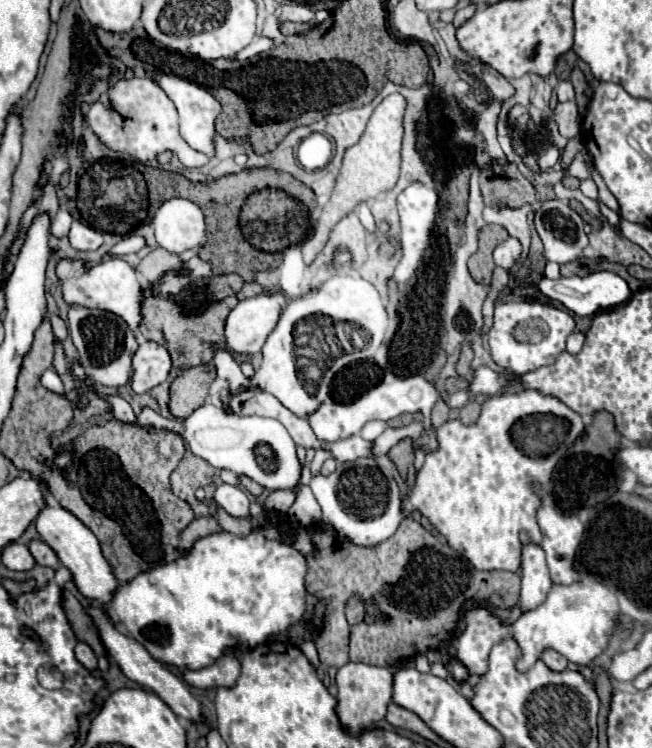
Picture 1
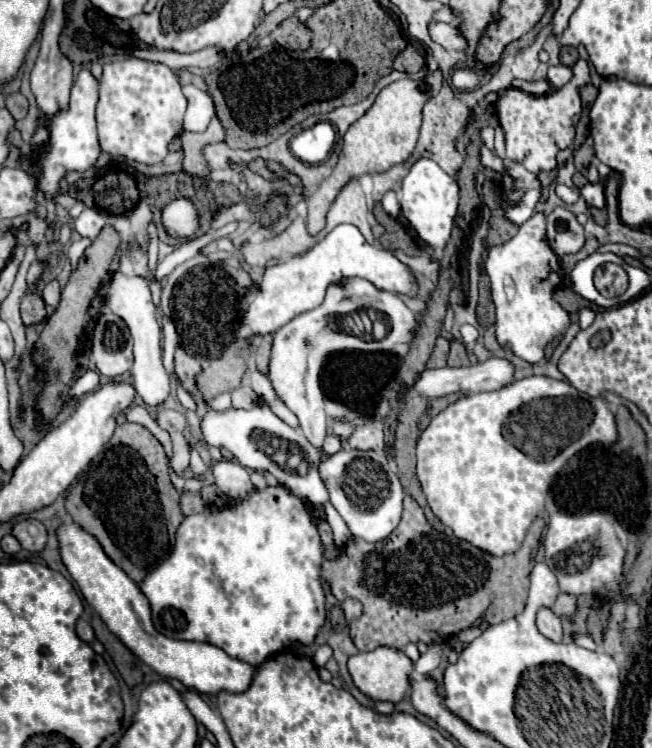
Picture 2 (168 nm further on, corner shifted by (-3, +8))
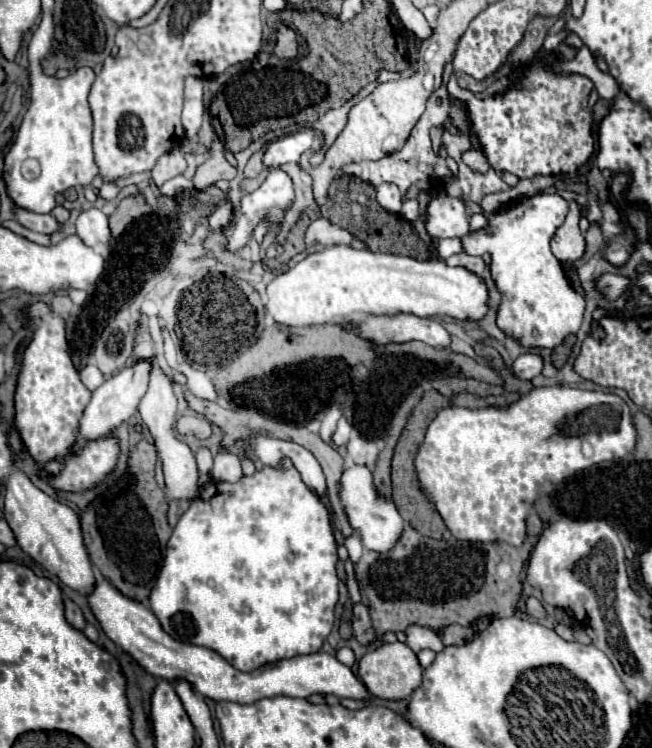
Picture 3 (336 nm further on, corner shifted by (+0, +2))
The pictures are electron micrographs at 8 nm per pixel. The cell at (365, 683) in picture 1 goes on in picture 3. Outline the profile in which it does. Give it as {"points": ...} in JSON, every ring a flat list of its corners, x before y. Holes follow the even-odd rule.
{"points":[[384,642,376,650,366,652,358,662,360,680,376,698,382,698,382,700,406,700,422,682,422,672,424,670,416,654,404,642,394,642,394,644]]}

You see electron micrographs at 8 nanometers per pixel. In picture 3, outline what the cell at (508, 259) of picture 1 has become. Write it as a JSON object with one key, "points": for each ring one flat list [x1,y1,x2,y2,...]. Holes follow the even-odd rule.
{"points":[[540,192,494,212,484,228,462,236,466,254,471,254,471,250,490,252,490,270,502,292,498,326,530,348,560,346,566,336,578,332,584,318,586,300,572,288,562,262,550,250,550,238,562,226,566,214,568,202,560,194]]}

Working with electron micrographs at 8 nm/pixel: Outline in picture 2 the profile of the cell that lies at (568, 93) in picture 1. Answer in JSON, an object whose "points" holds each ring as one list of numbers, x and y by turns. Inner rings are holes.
{"points":[[557,64,557,66,549,68,547,76,549,76,549,82,553,84,553,88,561,88,571,80,571,68,567,68,563,64]]}

